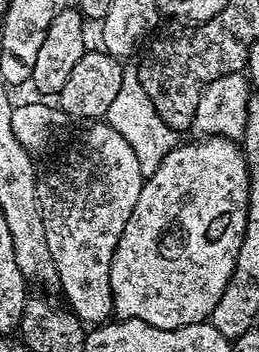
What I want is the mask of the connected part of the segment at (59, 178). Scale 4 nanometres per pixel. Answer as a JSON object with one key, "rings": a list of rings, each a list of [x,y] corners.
{"rings":[[[94,120],[78,139],[50,167],[39,173],[36,196],[40,204],[40,216],[44,216],[44,236],[48,236],[48,252],[56,260],[58,286],[66,299],[65,305],[84,324],[101,324],[114,314],[110,269],[116,244],[120,244],[120,232],[136,208],[144,175],[140,172],[140,162],[128,145],[128,140],[116,132],[104,120]]]}

